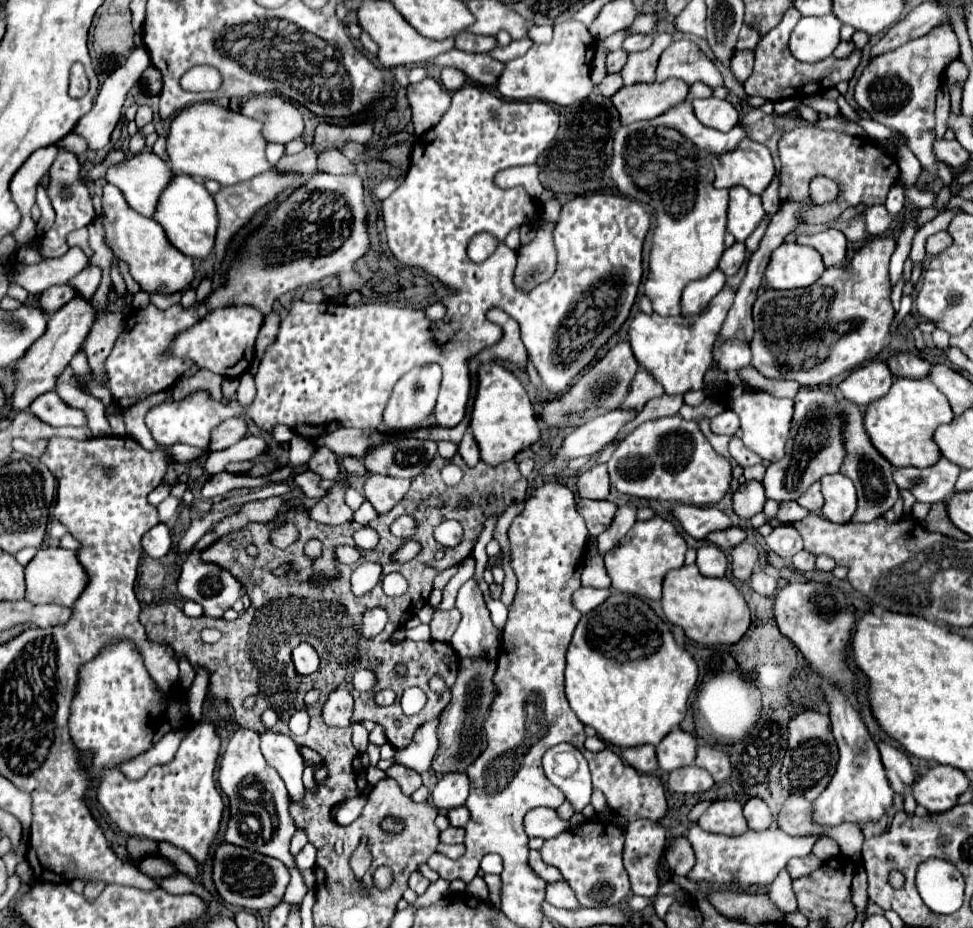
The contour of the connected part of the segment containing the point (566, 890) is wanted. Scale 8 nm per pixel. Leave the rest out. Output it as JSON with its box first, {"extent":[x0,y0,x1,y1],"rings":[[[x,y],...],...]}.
{"extent":[546,883,582,911],"rings":[[[550,883],[546,887],[546,901],[558,909],[566,909],[566,911],[578,911],[582,909],[582,905],[578,903],[574,891],[570,889],[568,883]]]}

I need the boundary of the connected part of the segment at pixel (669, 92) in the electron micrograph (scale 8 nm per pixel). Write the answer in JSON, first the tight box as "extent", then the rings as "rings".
{"extent":[612,79,688,125],"rings":[[[666,79],[662,83],[634,83],[624,85],[614,93],[612,103],[620,111],[622,125],[630,125],[642,119],[654,119],[662,111],[686,99],[688,85],[680,79]]]}

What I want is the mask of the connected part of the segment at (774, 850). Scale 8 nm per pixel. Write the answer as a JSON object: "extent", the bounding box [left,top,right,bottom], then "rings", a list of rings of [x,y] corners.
{"extent":[688,825,814,893],"rings":[[[692,825],[688,831],[688,841],[694,847],[696,853],[696,865],[688,873],[690,881],[712,881],[720,885],[736,885],[738,891],[750,893],[758,887],[768,887],[780,869],[786,867],[790,857],[804,857],[812,851],[814,839],[798,839],[790,837],[780,829],[768,829],[768,831],[748,831],[738,837],[726,837],[726,835],[714,835],[702,831],[698,825]]]}

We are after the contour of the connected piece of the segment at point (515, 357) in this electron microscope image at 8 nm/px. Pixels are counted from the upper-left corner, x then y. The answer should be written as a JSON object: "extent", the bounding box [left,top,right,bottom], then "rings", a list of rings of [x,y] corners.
{"extent":[469,309,526,373],"rings":[[[492,309],[490,313],[486,313],[486,319],[500,325],[504,329],[504,337],[502,341],[496,345],[496,352],[487,354],[484,356],[484,350],[480,352],[476,360],[469,362],[480,362],[480,365],[490,363],[496,360],[502,360],[510,369],[518,369],[518,371],[524,371],[526,373],[526,351],[522,347],[522,341],[520,341],[520,335],[518,335],[518,323],[506,315],[504,311],[498,311],[498,309]]]}

